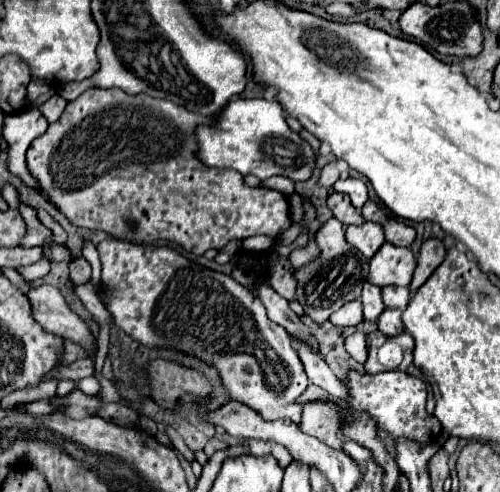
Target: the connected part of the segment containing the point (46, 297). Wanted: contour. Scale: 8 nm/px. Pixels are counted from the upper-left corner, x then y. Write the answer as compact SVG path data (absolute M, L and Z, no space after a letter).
M41 284L37 288L29 288L27 298L37 324L41 324L45 330L61 338L71 338L75 342L81 342L87 348L87 352L93 350L95 340L91 332L83 324L83 320L69 310L65 298L55 286Z

